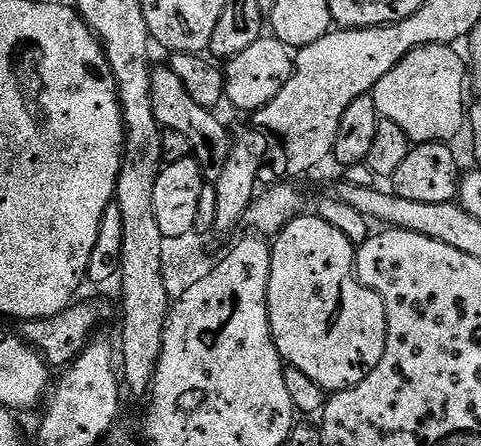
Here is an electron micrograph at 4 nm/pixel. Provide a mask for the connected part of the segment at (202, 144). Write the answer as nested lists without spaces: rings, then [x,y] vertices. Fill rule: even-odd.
[[[167,65],[152,68],[151,77],[151,109],[155,111],[155,121],[158,128],[175,129],[175,133],[180,133],[182,137],[187,137],[187,142],[191,144],[193,150],[192,158],[201,164],[201,173],[206,180],[215,181],[223,177],[223,169],[229,160],[229,150],[234,145],[231,138],[231,131],[224,127],[216,119],[214,112],[210,108],[199,105],[183,89],[183,81],[175,77],[175,73]]]

